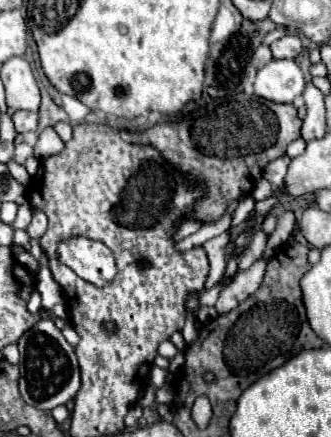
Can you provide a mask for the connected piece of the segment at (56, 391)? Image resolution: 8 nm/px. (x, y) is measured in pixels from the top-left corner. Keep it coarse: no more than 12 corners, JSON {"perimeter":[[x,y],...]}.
{"perimeter":[[53,318],[19,338],[19,392],[53,410],[81,386]]}

